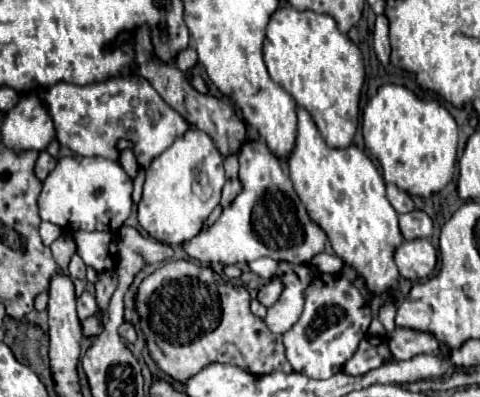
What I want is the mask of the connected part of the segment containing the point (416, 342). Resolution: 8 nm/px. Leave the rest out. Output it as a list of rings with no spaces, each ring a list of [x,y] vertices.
[[[398,328],[386,336],[388,348],[390,348],[390,360],[402,362],[410,360],[418,354],[438,354],[438,342],[432,334],[424,334],[418,330]]]

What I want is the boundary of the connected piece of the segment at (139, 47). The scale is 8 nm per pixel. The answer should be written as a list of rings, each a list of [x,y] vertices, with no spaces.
[[[142,26],[138,32],[136,32],[136,64],[138,64],[138,74],[142,78],[146,78],[154,88],[156,92],[162,96],[162,100],[174,108],[192,128],[198,128],[202,132],[208,132],[208,136],[212,136],[212,140],[216,142],[218,150],[222,156],[228,156],[228,154],[238,154],[240,150],[240,144],[244,142],[244,136],[246,136],[246,126],[244,122],[236,116],[236,112],[232,110],[230,104],[218,100],[216,96],[212,94],[202,94],[198,92],[192,84],[190,84],[190,78],[186,72],[178,70],[176,66],[170,66],[170,64],[164,64],[160,60],[154,58],[154,48],[152,48],[152,40],[150,40],[150,32],[146,26]]]

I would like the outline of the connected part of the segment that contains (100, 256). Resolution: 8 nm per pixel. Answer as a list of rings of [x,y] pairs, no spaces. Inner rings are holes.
[[[72,232],[78,256],[98,274],[118,264],[116,236],[110,232]]]

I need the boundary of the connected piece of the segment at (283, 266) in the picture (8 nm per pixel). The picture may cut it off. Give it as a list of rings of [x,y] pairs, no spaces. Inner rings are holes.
[[[268,258],[254,260],[250,264],[250,270],[266,280],[274,276],[282,280],[284,292],[280,300],[268,308],[268,316],[264,320],[272,332],[284,334],[300,318],[300,312],[304,308],[304,288],[308,286],[308,280],[312,280],[314,272],[306,264],[296,266],[296,264],[276,262]]]

